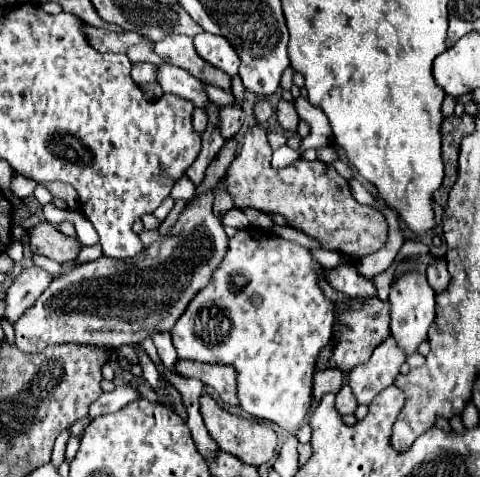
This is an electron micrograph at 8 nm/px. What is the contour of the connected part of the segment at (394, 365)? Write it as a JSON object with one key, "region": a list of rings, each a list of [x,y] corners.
{"region":[[[394,337],[384,339],[372,353],[372,357],[350,371],[348,385],[352,387],[358,403],[370,405],[372,399],[384,391],[400,373],[400,365],[406,361],[406,353],[398,347]]]}

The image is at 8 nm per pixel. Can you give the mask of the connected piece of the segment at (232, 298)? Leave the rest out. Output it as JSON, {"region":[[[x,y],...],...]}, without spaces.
{"region":[[[238,231],[230,237],[228,251],[212,273],[210,283],[196,293],[170,331],[178,357],[234,367],[238,401],[244,413],[272,421],[288,431],[298,429],[306,421],[312,405],[310,391],[316,357],[330,341],[332,325],[336,323],[334,303],[320,291],[318,277],[324,277],[322,265],[312,259],[308,249],[278,237],[262,235],[260,239],[260,235],[252,231]]]}

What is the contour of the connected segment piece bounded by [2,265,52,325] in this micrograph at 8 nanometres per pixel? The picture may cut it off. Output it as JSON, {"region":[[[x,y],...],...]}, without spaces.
{"region":[[[32,265],[30,269],[24,269],[6,291],[6,299],[4,299],[6,309],[2,319],[14,325],[16,319],[20,319],[20,315],[24,315],[24,311],[36,303],[36,299],[50,285],[50,281],[52,281],[52,275],[36,265]]]}

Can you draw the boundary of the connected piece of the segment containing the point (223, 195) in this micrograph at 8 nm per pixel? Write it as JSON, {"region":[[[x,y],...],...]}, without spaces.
{"region":[[[218,187],[218,191],[216,191],[216,195],[214,195],[214,213],[216,215],[222,215],[222,213],[226,213],[226,211],[230,211],[234,207],[234,203],[232,203],[232,197],[228,195],[228,191],[226,191],[226,187]]]}

